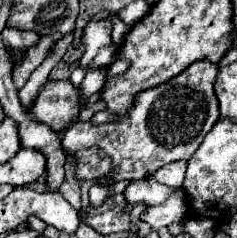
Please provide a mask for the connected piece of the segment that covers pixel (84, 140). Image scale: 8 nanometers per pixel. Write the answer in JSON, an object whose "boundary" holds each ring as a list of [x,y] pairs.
{"boundary":[[[197,60],[175,78],[139,92],[129,108],[129,118],[125,116],[123,120],[97,126],[91,122],[77,122],[65,132],[61,146],[70,154],[88,146],[101,148],[113,158],[115,180],[139,180],[155,174],[169,162],[189,160],[201,146],[205,134],[219,120],[219,102],[213,92],[215,76],[217,66],[213,62]]]}

